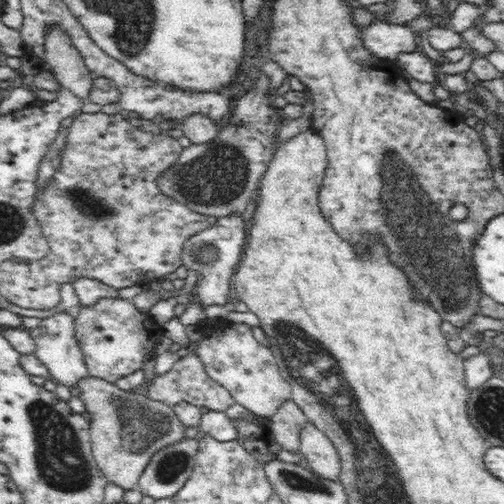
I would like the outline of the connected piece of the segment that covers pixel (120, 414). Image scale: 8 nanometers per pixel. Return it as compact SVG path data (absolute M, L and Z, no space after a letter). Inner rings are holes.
M142 372L130 376L126 384L115 384L93 376L77 382L78 398L90 414L89 433L94 460L108 482L124 490L136 488L150 458L165 446L185 438L186 428L171 406L152 399L142 389Z

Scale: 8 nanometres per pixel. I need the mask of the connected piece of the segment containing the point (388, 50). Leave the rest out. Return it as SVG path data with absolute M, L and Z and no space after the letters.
M376 21L361 29L360 37L364 47L381 59L395 63L402 52L416 52L415 32L407 25L396 25Z

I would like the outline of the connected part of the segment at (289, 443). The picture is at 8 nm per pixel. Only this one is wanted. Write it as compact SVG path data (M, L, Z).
M288 400L268 419L271 436L281 448L299 452L300 432L308 422L303 410L294 401Z

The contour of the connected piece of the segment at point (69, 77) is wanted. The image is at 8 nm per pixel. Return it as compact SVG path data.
M52 27L45 34L43 58L46 69L53 73L61 88L71 91L83 103L90 102L94 82L91 71L66 31Z

